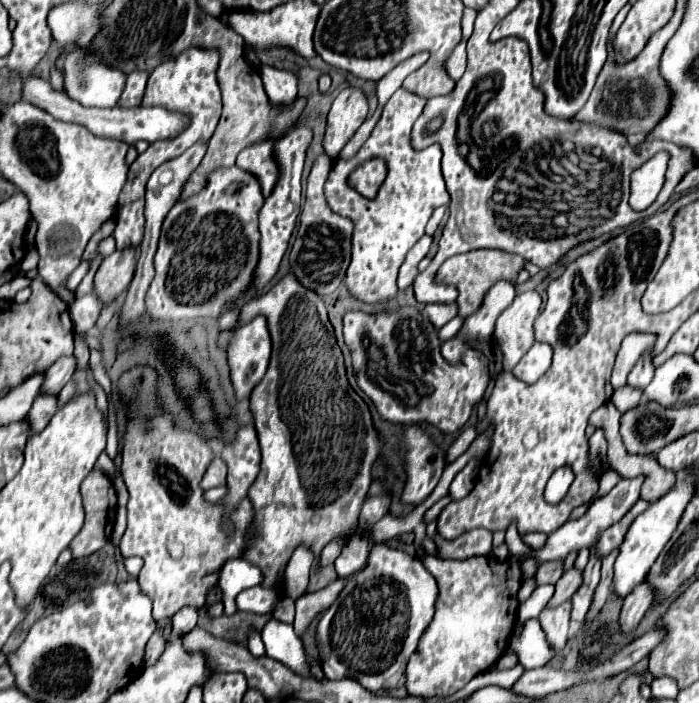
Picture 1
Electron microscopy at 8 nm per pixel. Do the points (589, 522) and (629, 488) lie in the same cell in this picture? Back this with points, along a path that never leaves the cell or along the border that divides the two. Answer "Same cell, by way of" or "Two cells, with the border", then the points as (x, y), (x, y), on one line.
Same cell, by way of (607, 506)

